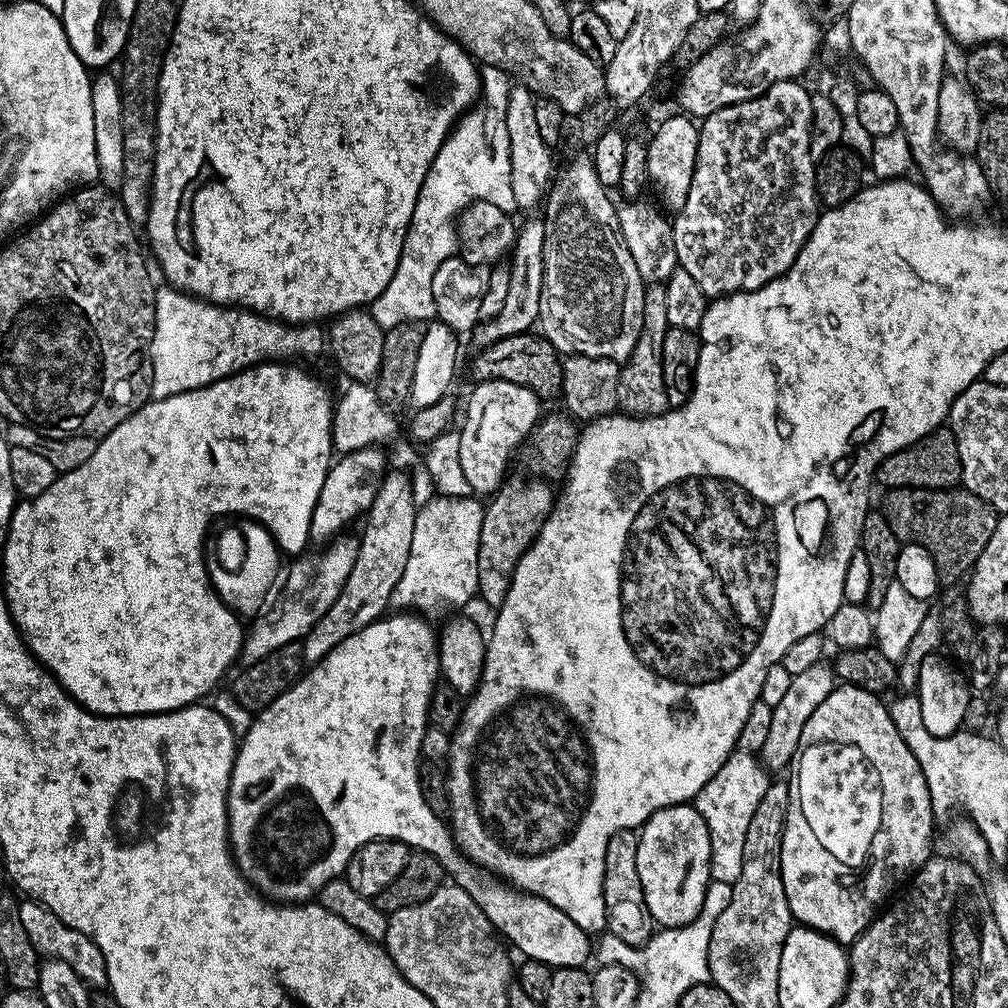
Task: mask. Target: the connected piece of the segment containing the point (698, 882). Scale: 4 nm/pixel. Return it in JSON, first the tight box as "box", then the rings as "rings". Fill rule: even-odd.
{"box":[638,803,710,929],"rings":[[[691,803],[660,808],[639,829],[638,835],[638,878],[642,878],[642,894],[653,921],[661,929],[685,928],[694,922],[694,918],[698,918],[710,883],[710,834],[706,830],[702,814],[698,814]]]}

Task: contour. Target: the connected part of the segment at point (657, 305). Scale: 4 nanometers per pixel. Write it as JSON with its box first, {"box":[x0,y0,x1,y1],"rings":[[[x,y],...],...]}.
{"box":[617,287,669,416],"rings":[[[661,287],[647,289],[644,293],[643,322],[639,340],[628,360],[619,367],[617,378],[617,407],[621,413],[630,416],[660,416],[669,411],[665,376],[662,370],[662,344],[669,329],[665,304],[665,292]]]}

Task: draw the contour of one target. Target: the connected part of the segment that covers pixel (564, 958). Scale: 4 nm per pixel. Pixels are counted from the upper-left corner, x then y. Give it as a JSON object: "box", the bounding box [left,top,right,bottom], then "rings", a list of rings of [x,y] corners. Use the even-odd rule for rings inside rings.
{"box":[228,614,592,970],"rings":[[[388,614],[373,624],[368,624],[362,630],[350,634],[350,638],[338,642],[338,646],[334,646],[334,650],[330,650],[330,654],[326,654],[319,662],[311,665],[295,684],[291,684],[281,696],[274,698],[274,702],[270,702],[270,706],[253,719],[256,721],[249,726],[248,733],[242,736],[236,749],[236,761],[232,767],[230,786],[228,787],[228,842],[236,867],[261,896],[273,902],[308,902],[320,893],[322,886],[326,886],[326,882],[345,875],[350,858],[366,842],[401,840],[403,844],[408,845],[409,849],[428,852],[434,858],[438,858],[445,873],[462,890],[466,890],[466,894],[470,894],[470,898],[474,898],[474,902],[478,902],[482,914],[486,914],[492,927],[513,949],[516,947],[521,952],[521,957],[542,962],[553,970],[584,968],[587,965],[588,955],[592,952],[592,944],[588,941],[591,940],[589,933],[584,932],[582,926],[578,926],[578,922],[574,922],[574,918],[570,918],[570,914],[562,914],[562,910],[558,910],[558,906],[554,906],[530,892],[522,892],[519,888],[514,888],[511,884],[501,880],[500,877],[492,875],[491,872],[477,868],[461,852],[451,827],[437,814],[434,814],[434,811],[430,810],[425,799],[422,798],[422,786],[419,785],[419,770],[422,761],[420,747],[422,746],[422,738],[430,726],[428,707],[440,676],[440,646],[437,629],[435,627],[432,629],[423,615],[410,615],[412,614]]]}

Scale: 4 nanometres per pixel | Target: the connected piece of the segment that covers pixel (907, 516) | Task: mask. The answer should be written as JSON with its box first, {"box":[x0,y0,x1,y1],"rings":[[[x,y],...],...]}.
{"box":[883,486,998,585],"rings":[[[963,486],[951,490],[937,490],[934,488],[889,488],[883,493],[884,517],[890,522],[890,530],[899,538],[901,545],[920,544],[934,558],[936,573],[941,585],[956,584],[975,568],[982,550],[986,550],[986,542],[990,542],[990,534],[994,534],[998,513],[982,498],[970,494]]]}

